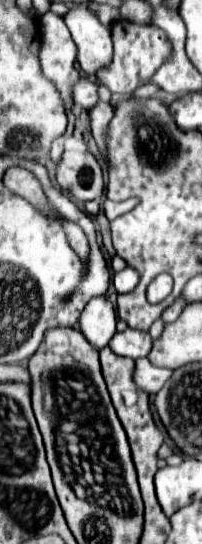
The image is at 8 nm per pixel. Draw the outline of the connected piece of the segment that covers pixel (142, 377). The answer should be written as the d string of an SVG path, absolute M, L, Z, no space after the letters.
M148 359L136 361L136 369L134 369L136 387L144 389L144 391L150 393L150 395L156 395L156 393L162 389L162 385L168 381L170 375L172 375L170 369L156 367L156 365L152 365Z

